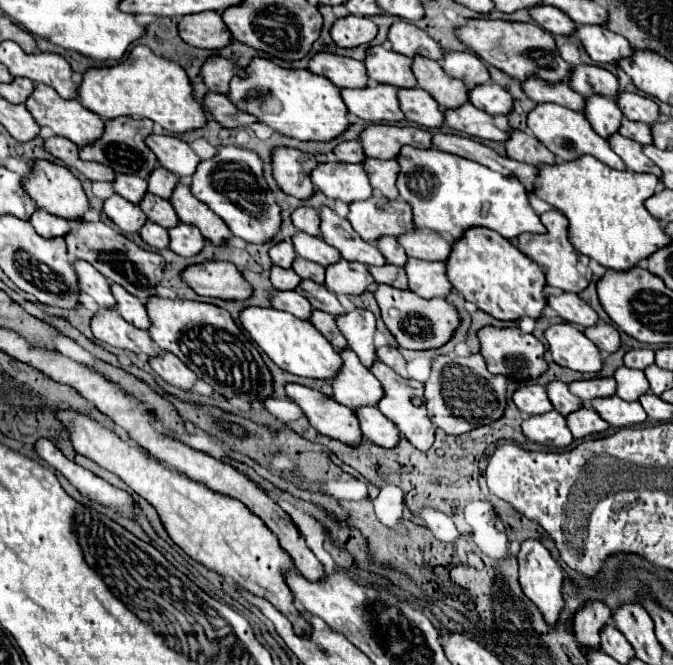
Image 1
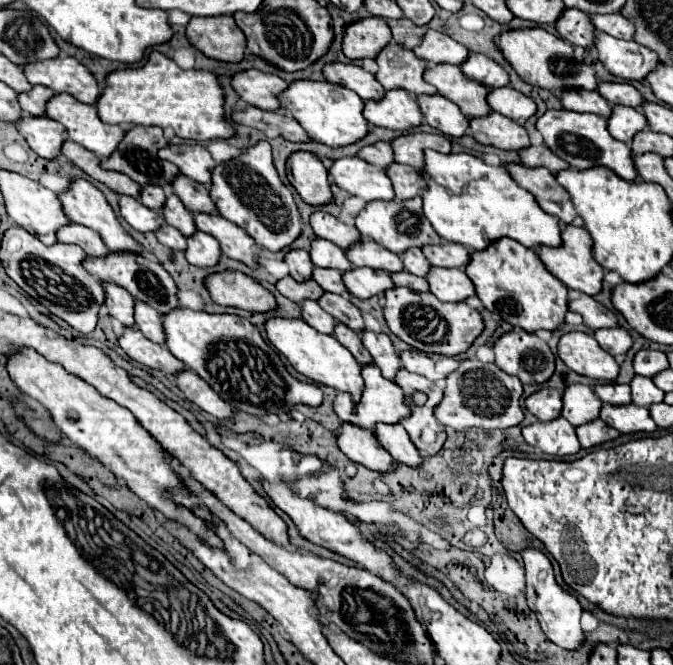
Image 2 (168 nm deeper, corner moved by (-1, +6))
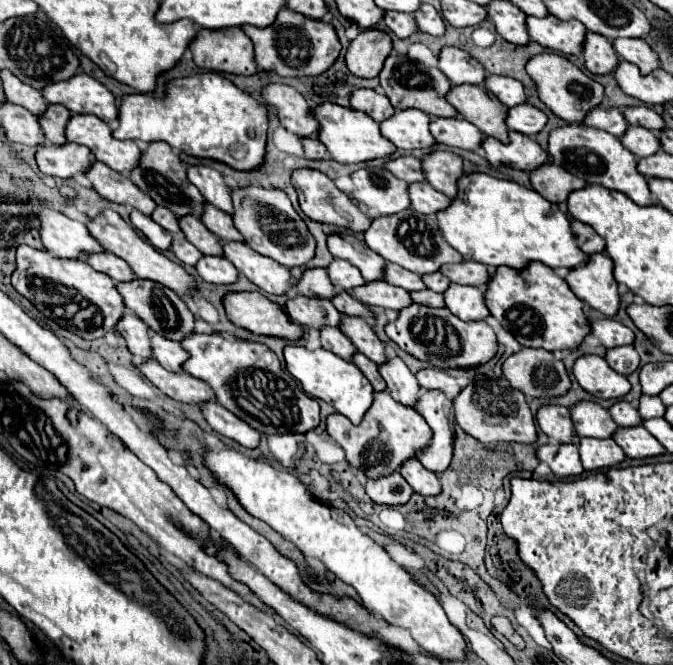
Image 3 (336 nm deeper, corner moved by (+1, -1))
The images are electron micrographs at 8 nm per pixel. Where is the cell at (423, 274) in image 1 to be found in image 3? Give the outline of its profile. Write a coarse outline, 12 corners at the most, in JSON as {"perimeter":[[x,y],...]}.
{"perimeter":[[450,284],[442,294],[460,320],[484,320],[484,290]]}

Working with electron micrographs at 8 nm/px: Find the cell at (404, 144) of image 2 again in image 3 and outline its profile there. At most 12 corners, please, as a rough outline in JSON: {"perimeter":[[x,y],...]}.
{"perimeter":[[450,150],[422,156],[426,182],[456,196],[462,158]]}

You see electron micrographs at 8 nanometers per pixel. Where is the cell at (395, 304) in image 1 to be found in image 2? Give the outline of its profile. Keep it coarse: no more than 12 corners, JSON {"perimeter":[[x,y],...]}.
{"perimeter":[[406,287],[386,291],[384,319],[410,347],[448,357],[484,331],[466,303]]}

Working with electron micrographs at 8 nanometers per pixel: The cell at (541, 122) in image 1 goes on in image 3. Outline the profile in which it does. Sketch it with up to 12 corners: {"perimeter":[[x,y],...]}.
{"perimeter":[[584,124],[554,128],[548,154],[590,184],[656,204],[636,156]]}

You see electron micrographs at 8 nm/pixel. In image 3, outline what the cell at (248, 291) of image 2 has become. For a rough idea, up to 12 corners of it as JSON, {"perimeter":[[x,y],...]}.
{"perimeter":[[228,292],[232,324],[298,340],[302,328],[260,292]]}

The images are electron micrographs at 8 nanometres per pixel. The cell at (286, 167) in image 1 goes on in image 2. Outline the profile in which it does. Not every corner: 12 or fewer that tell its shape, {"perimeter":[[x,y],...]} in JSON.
{"perimeter":[[306,151],[288,159],[288,181],[308,205],[334,201],[328,171]]}

